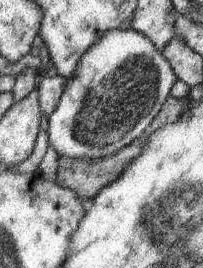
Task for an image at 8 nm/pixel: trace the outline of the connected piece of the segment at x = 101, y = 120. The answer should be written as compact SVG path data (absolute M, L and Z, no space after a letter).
M134 28L130 29L115 29L107 31L105 34L94 42L90 49L87 49L81 56L78 62L78 67L75 69L74 75L66 78L64 89L57 103L55 110L49 115L47 120L49 128L47 134L49 135L49 142L61 157L69 157L70 159L91 159L97 160L117 152L120 148L131 144L136 138L139 138L143 132L148 131L148 126L151 121L158 115L163 103L170 95L171 89L175 82L178 81L177 75L173 72L171 65L165 60L165 57L160 53L158 48L145 36L142 32L137 32Z

